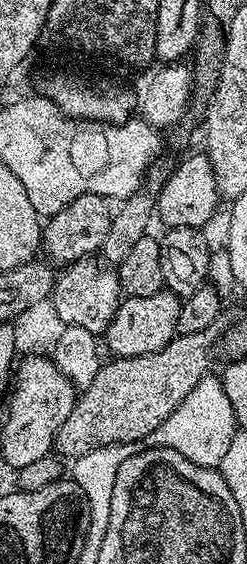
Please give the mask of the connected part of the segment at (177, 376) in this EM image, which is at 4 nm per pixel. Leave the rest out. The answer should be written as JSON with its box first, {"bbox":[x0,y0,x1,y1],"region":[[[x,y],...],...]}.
{"bbox":[55,323,226,458],"region":[[[223,323],[211,324],[206,330],[198,330],[194,334],[185,336],[177,334],[176,337],[166,345],[160,352],[151,352],[141,356],[121,356],[112,358],[101,363],[98,374],[94,382],[86,389],[83,389],[76,397],[74,410],[70,410],[70,418],[62,422],[62,430],[58,430],[56,435],[55,451],[64,458],[75,458],[82,454],[90,454],[90,450],[98,450],[102,446],[111,444],[125,444],[135,440],[143,442],[146,434],[158,430],[174,410],[198,386],[198,382],[203,376],[209,375],[208,363],[212,360],[212,347],[221,343],[225,335],[226,328]]]}

